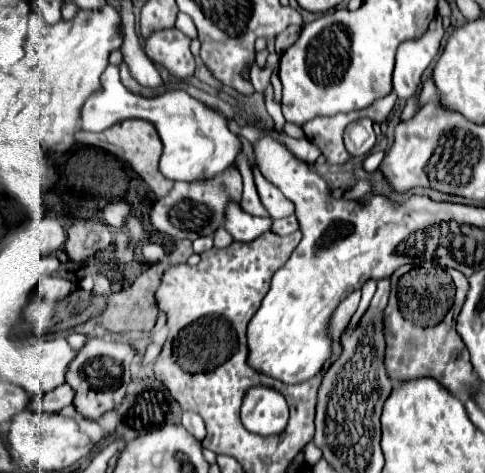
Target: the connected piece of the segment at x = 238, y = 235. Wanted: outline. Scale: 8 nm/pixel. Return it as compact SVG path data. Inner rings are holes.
M237 202L227 204L225 208L225 230L233 236L237 242L251 242L259 234L271 230L271 218L255 218L247 214Z

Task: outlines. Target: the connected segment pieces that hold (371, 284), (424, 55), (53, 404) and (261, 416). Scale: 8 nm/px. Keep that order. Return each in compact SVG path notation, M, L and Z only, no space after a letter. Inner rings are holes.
M367 280L365 286L361 288L361 304L359 304L359 308L357 308L357 314L353 314L353 318L351 318L351 322L349 322L351 328L359 322L359 318L363 316L363 312L369 308L369 302L371 302L371 298L373 298L373 294L375 294L375 284L377 284L377 280Z
M437 16L421 38L405 40L399 46L393 72L393 90L401 100L415 94L423 72L439 52L441 38L443 38L443 26L441 26L441 16Z
M61 384L59 388L55 388L55 390L51 390L51 392L47 392L47 394L44 393L45 392L39 392L39 394L30 394L31 402L27 404L27 408L29 408L28 405L31 405L31 408L33 408L31 412L45 412L45 414L49 414L49 416L51 416L51 413L49 412L57 412L59 408L65 408L67 404L71 404L71 402L73 402L73 390L71 390L71 388L67 388L67 384Z
M255 386L243 398L241 422L249 432L271 436L285 430L289 413L283 394L273 388Z

